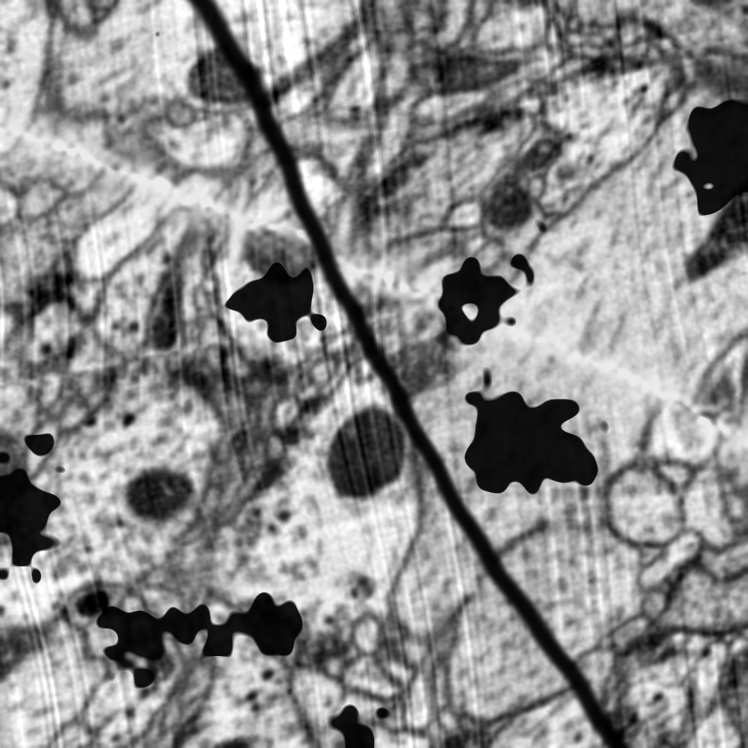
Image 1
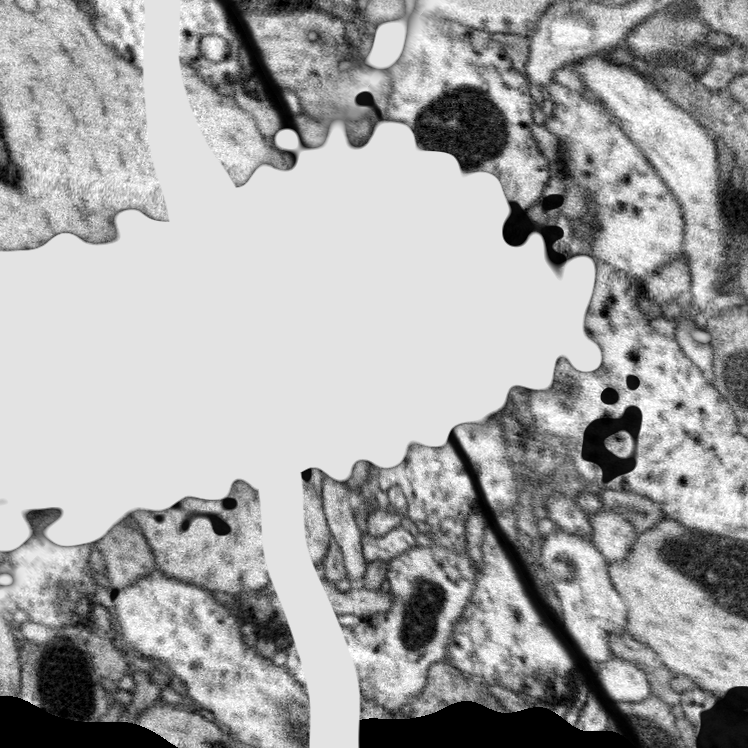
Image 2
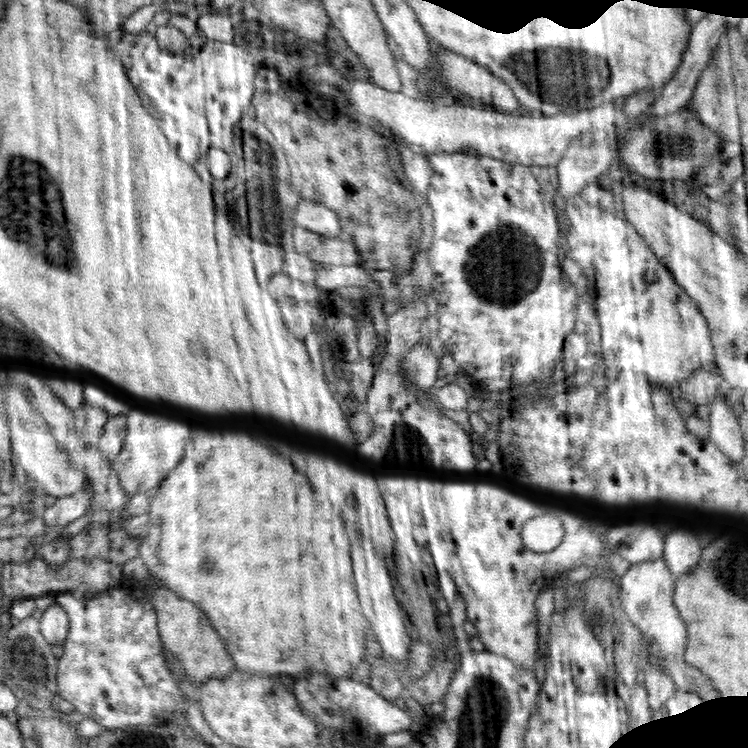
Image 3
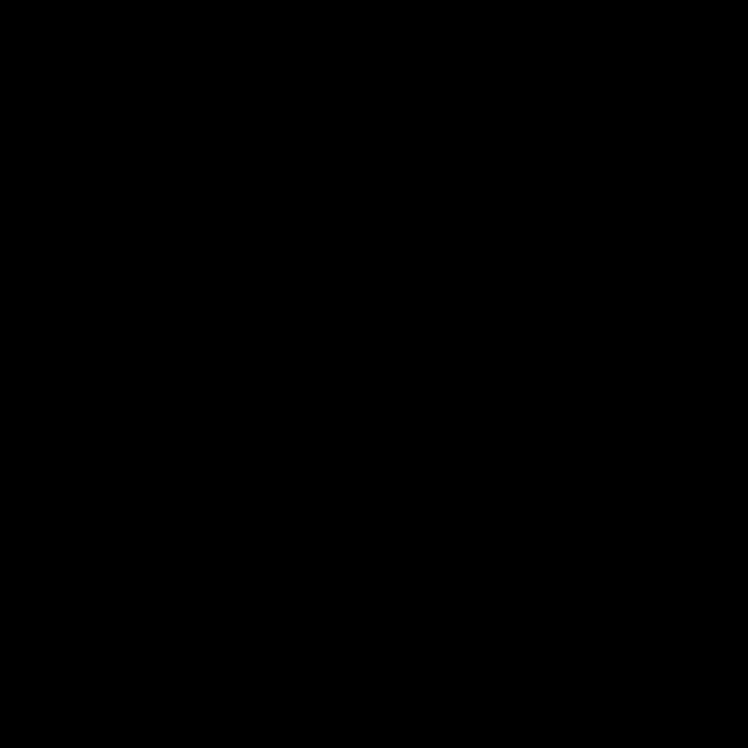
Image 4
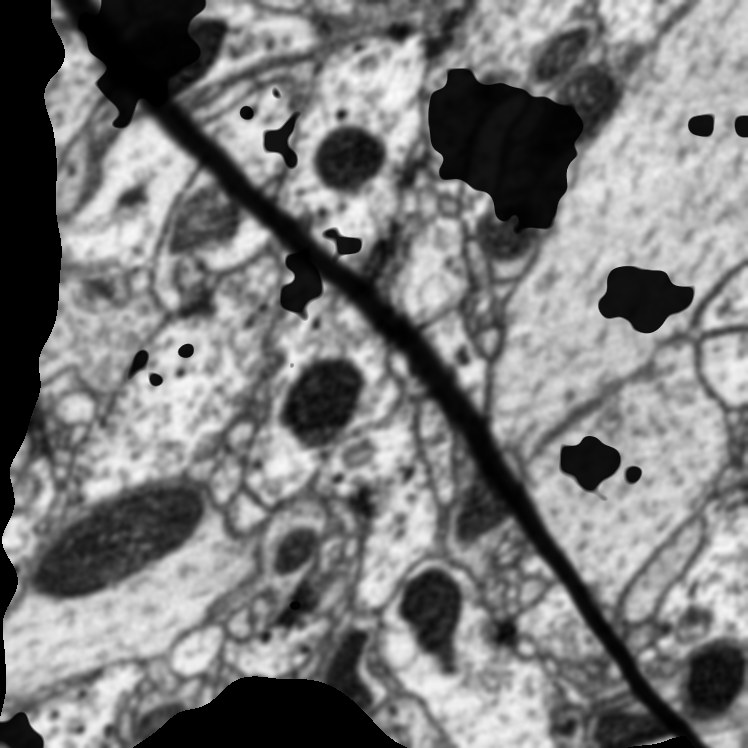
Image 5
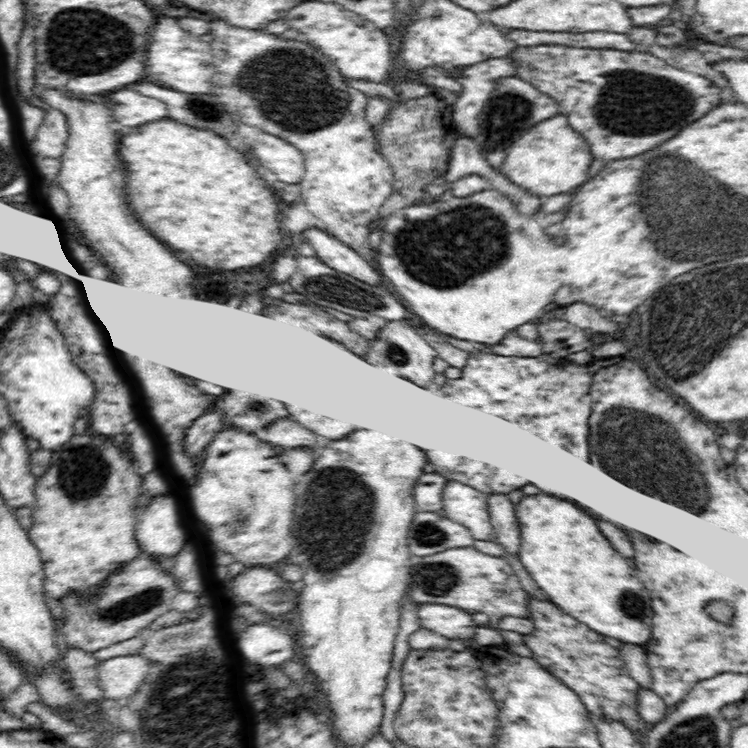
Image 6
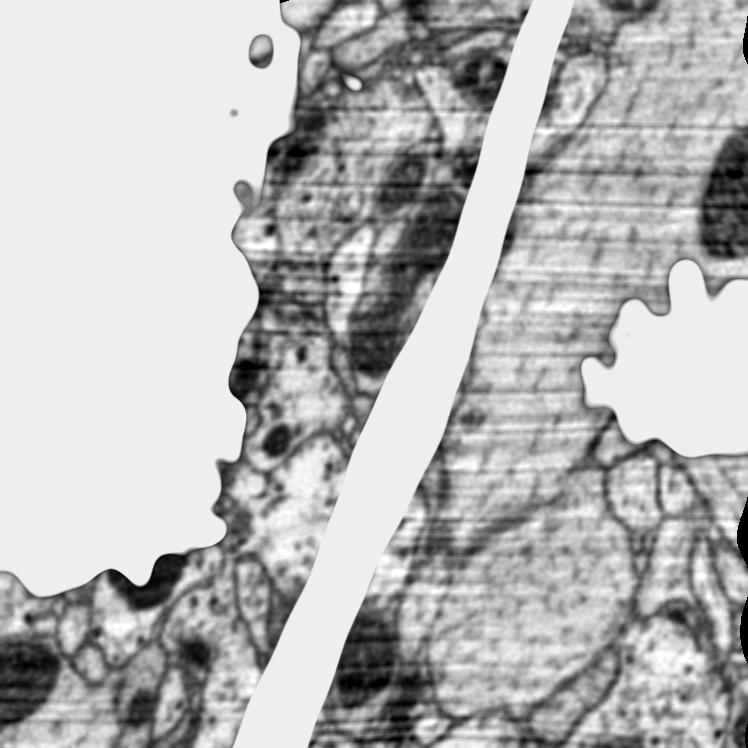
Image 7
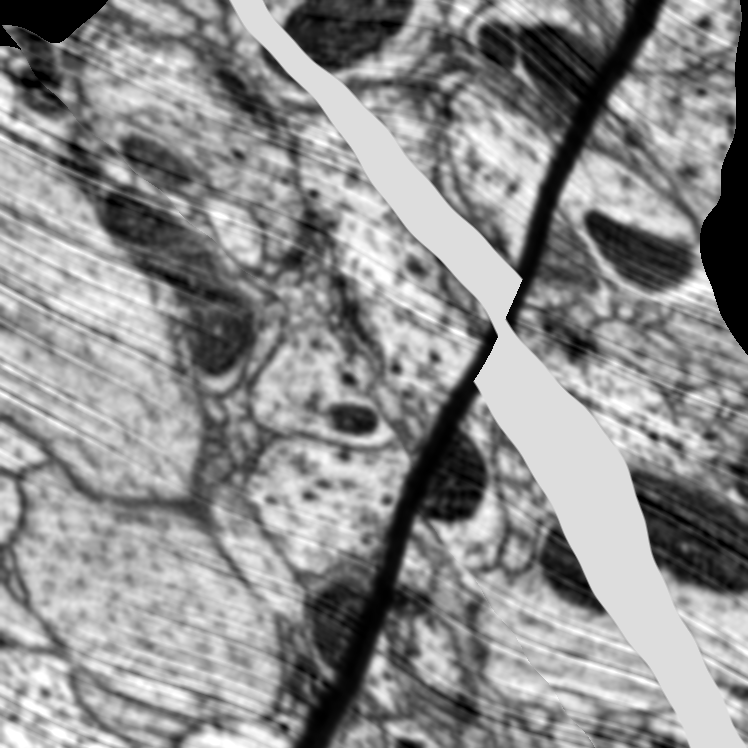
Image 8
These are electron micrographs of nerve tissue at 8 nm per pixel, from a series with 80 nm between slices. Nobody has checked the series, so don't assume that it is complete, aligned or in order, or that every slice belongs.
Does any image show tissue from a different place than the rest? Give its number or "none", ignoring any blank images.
6

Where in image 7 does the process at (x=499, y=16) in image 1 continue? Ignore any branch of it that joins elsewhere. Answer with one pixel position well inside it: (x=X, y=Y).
(x=390, y=32)

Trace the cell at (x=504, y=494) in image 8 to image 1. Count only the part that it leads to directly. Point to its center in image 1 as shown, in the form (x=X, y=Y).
(x=105, y=637)

